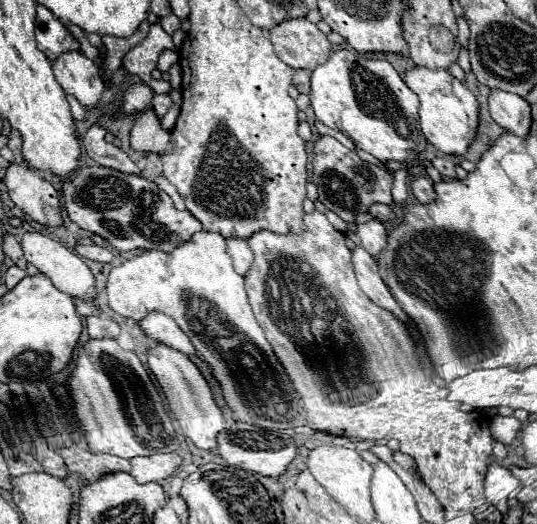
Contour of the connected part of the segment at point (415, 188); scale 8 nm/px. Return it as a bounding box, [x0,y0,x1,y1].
[410,175,434,203]

